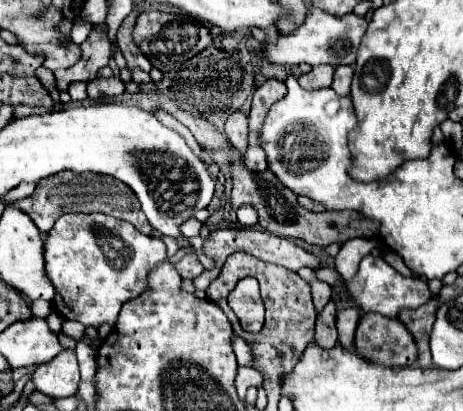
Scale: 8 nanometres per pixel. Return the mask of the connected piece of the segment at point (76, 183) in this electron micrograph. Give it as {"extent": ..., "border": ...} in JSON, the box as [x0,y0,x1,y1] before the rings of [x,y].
{"extent":[16,172,152,234],"border":[[[60,172],[52,174],[52,178],[44,178],[36,184],[36,190],[32,196],[18,200],[16,206],[24,210],[32,222],[38,226],[40,232],[48,232],[54,222],[66,214],[66,212],[104,212],[114,218],[130,222],[134,228],[138,228],[142,234],[152,234],[152,226],[148,226],[148,220],[144,218],[140,210],[140,202],[136,202],[136,196],[124,182],[116,182],[116,178],[100,176],[100,174],[72,174],[72,172]]]}

